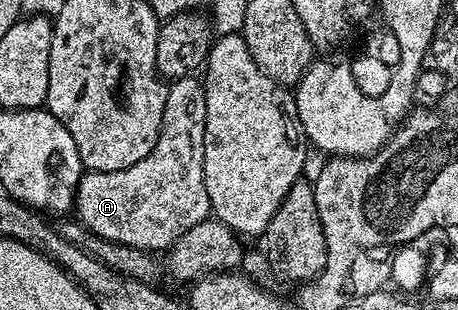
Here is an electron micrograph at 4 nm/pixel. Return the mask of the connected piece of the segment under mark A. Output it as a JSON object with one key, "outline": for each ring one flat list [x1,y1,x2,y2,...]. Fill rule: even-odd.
{"outline":[[199,77,175,79,168,87,164,123,154,148,138,164,118,172,84,172,76,189,74,214,97,238,149,252,167,251,194,224,209,221,212,205,206,196,204,141,206,140,206,92]]}

